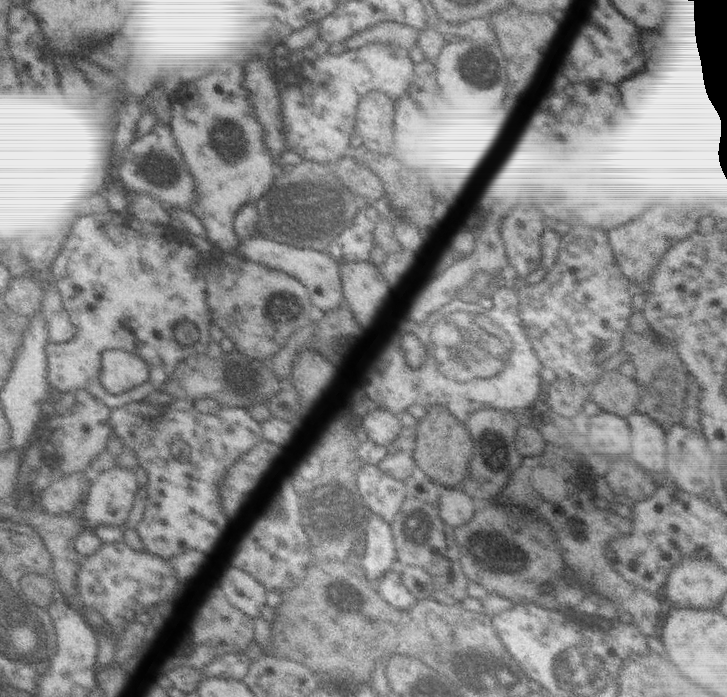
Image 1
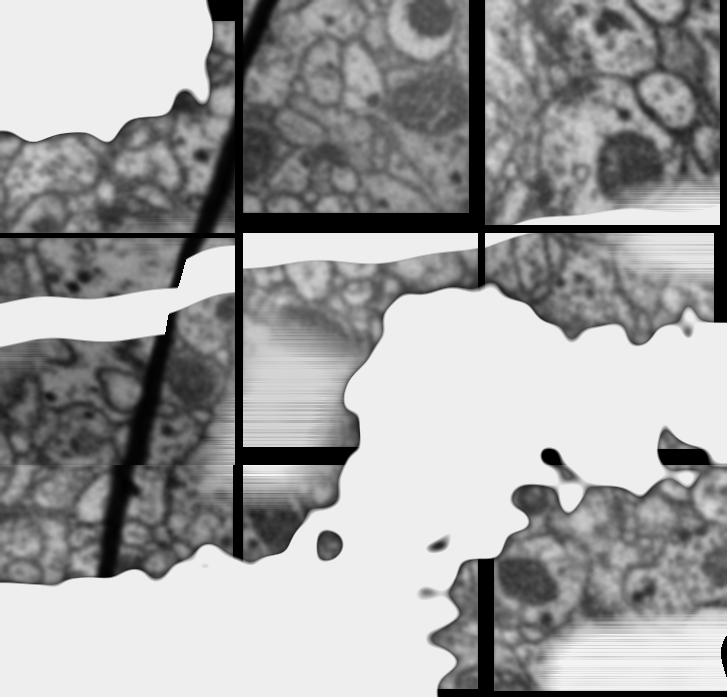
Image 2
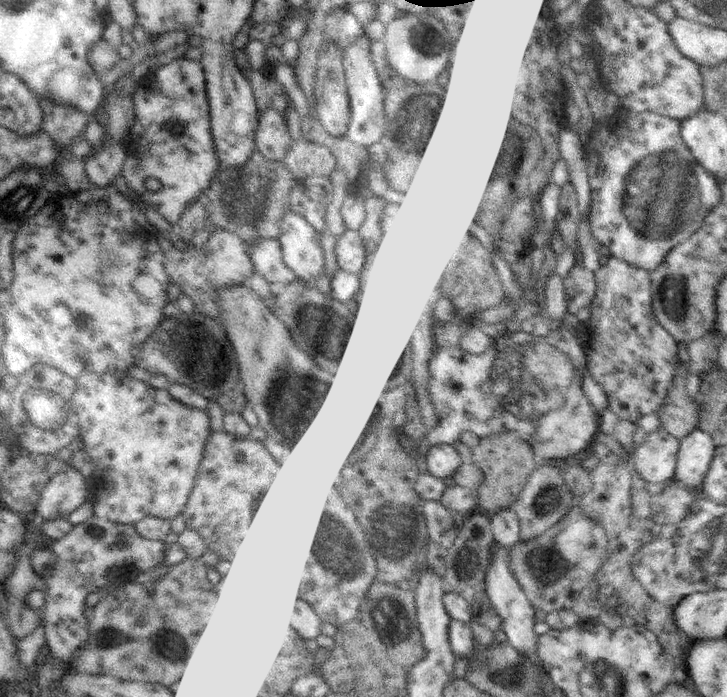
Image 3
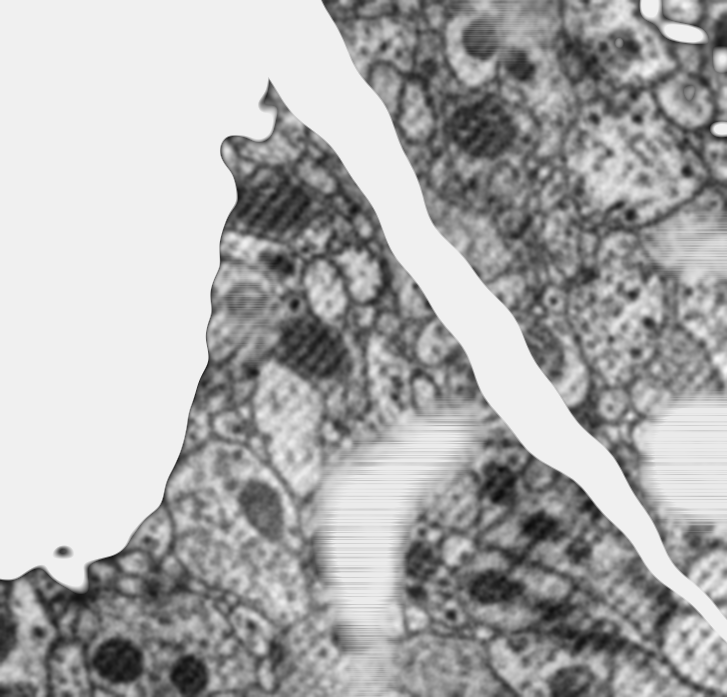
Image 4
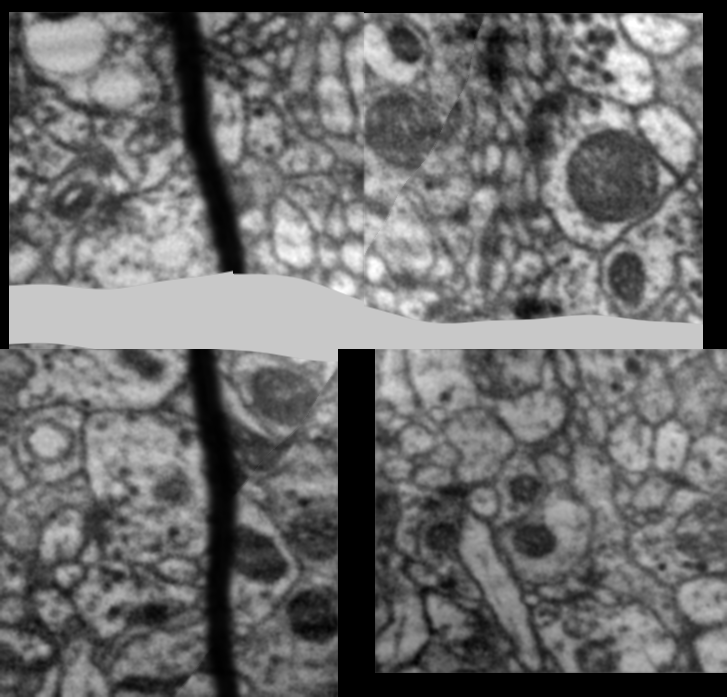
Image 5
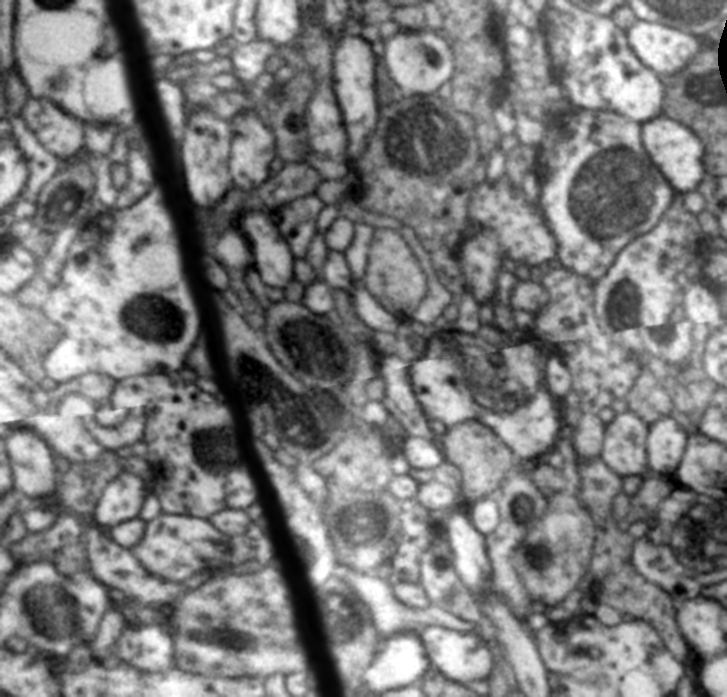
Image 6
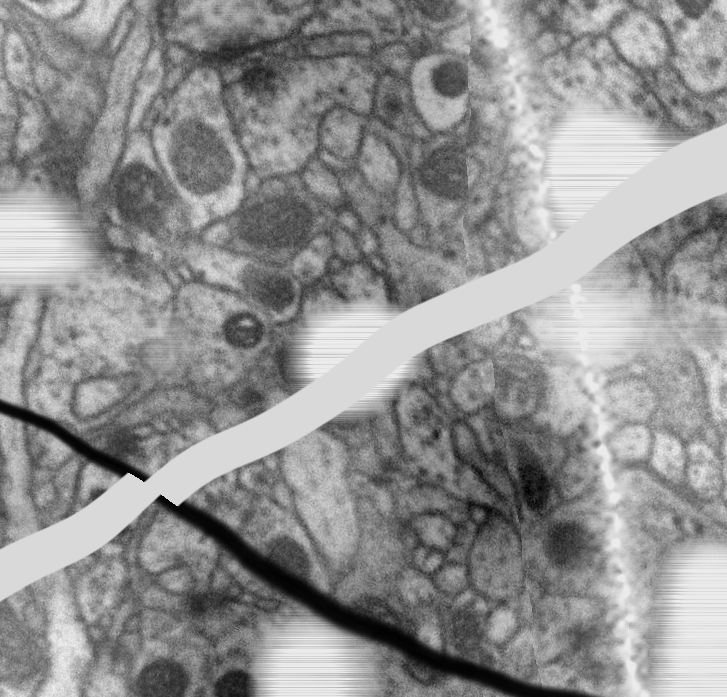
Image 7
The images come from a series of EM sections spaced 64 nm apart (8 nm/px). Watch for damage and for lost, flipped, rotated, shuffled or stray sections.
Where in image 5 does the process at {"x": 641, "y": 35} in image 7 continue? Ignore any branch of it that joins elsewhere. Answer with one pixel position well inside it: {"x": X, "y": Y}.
{"x": 669, "y": 135}

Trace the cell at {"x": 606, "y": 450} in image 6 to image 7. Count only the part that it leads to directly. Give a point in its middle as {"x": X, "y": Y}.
{"x": 634, "y": 441}

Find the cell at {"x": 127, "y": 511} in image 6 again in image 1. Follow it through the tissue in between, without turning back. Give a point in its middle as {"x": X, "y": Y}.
{"x": 112, "y": 492}

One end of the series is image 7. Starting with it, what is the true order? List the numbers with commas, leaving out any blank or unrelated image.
7, 4, 1, 2, 3, 5, 6

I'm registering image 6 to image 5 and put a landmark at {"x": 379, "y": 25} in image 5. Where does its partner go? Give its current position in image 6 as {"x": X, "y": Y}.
{"x": 405, "y": 39}

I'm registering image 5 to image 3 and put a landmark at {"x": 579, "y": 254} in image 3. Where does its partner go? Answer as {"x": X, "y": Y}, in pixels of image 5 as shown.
{"x": 525, "y": 229}

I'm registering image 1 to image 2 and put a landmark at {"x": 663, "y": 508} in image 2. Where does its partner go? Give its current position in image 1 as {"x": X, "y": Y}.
{"x": 636, "y": 475}

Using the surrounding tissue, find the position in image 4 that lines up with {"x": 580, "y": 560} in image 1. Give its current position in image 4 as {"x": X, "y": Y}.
{"x": 582, "y": 580}

